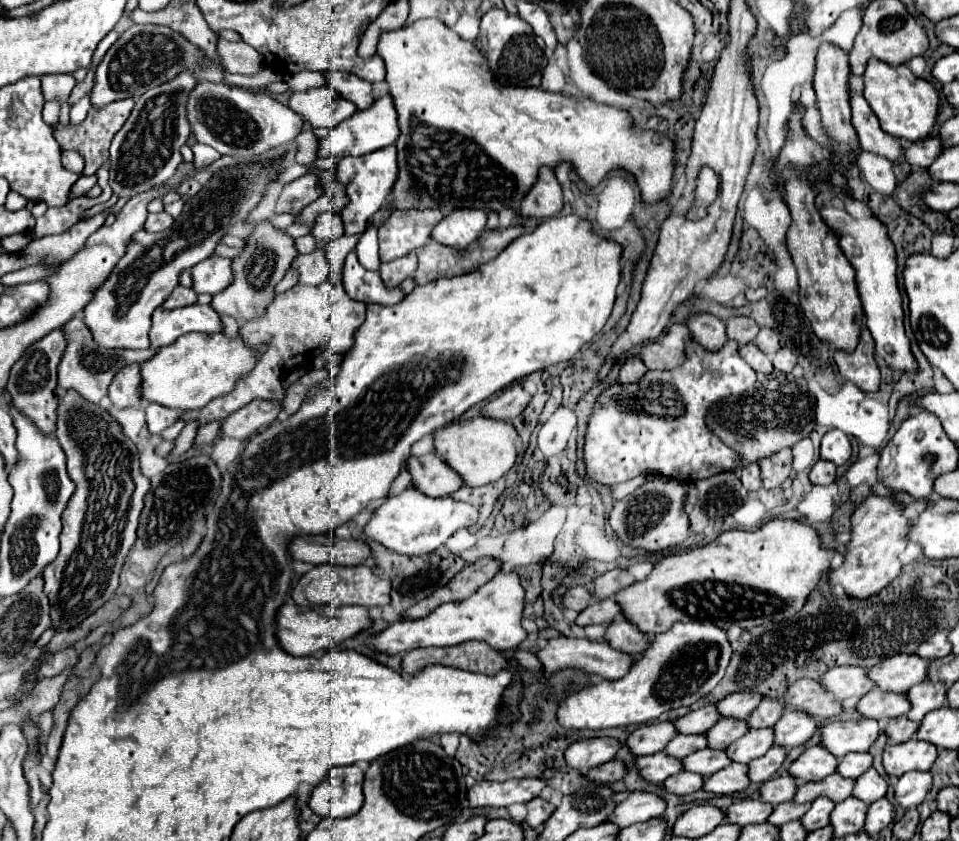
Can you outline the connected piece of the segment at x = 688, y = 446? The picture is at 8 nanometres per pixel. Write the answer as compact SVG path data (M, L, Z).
M728 341L722 351L706 351L698 343L690 343L686 349L688 357L682 367L674 371L648 371L642 381L624 385L616 383L606 387L600 395L600 407L594 409L584 443L584 459L588 477L596 483L616 485L628 481L644 471L662 473L664 477L674 477L680 481L698 481L718 475L722 471L740 471L738 453L726 447L714 433L708 431L704 417L712 403L722 397L738 395L756 383L756 371L738 355L738 343Z

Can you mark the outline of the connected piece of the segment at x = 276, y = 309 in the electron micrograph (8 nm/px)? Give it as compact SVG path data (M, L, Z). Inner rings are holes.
M364 233L342 235L340 239L326 245L330 275L324 283L320 283L316 287L296 285L296 287L288 289L286 293L280 293L278 299L274 299L274 303L268 307L266 317L252 319L240 327L240 335L248 343L250 349L266 347L266 351L262 351L262 355L258 355L256 367L250 373L246 373L246 377L238 379L236 387L228 395L222 395L222 397L214 399L202 411L186 411L182 415L184 421L198 419L204 425L212 419L226 419L230 413L242 409L244 405L248 405L254 399L282 401L284 399L284 387L282 387L280 379L282 379L284 365L290 359L306 355L306 353L316 351L316 349L320 349L320 351L330 349L334 353L350 351L350 343L354 343L354 333L364 323L366 303L354 301L346 295L346 291L342 287L340 273L342 273L344 257L356 247L356 243L360 241L362 235Z

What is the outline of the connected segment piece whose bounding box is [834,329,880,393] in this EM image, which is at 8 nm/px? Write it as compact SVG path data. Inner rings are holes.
M868 329L862 331L862 343L858 343L852 355L836 351L834 361L840 375L846 381L852 381L858 389L866 393L876 393L880 387L880 369L874 359L874 339Z

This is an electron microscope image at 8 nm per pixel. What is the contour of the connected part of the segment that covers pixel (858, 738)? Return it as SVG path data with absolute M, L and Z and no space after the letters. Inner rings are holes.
M874 719L834 721L822 727L822 745L842 759L850 751L868 751L880 733L882 729Z

